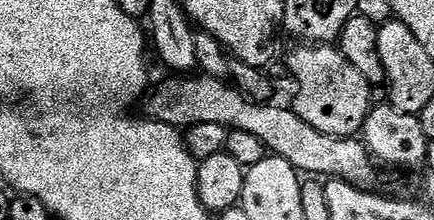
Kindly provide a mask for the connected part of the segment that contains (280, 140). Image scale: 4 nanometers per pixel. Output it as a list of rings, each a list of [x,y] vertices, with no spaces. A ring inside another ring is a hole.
[[[176,74],[153,87],[143,101],[147,119],[177,130],[187,130],[214,122],[233,132],[254,134],[271,155],[286,158],[296,171],[312,178],[344,180],[356,188],[372,190],[376,185],[377,161],[373,160],[363,139],[351,136],[331,136],[314,130],[310,122],[302,122],[291,107],[279,108],[276,102],[250,100],[228,80],[203,74]]]

